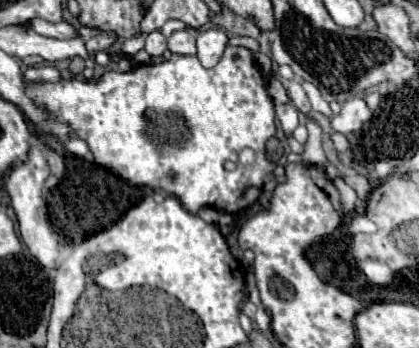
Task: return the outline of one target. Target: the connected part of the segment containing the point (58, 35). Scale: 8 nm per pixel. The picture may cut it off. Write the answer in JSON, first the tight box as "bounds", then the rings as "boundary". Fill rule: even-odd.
{"bounds":[28,19,78,39],"boundary":[[[32,19],[28,23],[36,33],[44,35],[44,37],[54,37],[54,39],[70,39],[70,37],[76,37],[78,31],[66,23],[66,21],[60,21],[60,23],[50,23],[50,21],[44,21],[44,19]]]}

